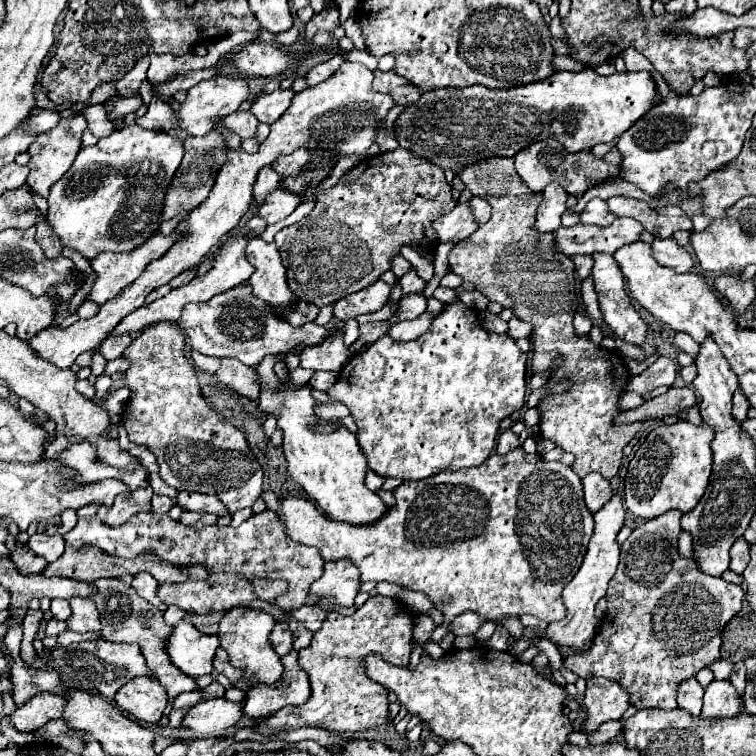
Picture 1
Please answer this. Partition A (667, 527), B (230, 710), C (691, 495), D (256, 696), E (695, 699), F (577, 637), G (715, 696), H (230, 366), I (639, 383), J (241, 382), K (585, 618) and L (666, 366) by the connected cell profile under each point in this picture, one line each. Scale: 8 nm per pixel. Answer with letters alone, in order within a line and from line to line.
A
B
C
D
E
F K
G
H J
I L

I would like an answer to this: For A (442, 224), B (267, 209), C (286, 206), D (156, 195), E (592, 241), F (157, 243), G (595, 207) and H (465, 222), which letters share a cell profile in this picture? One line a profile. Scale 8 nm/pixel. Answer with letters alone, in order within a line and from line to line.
A H
B C
D
E
F
G

